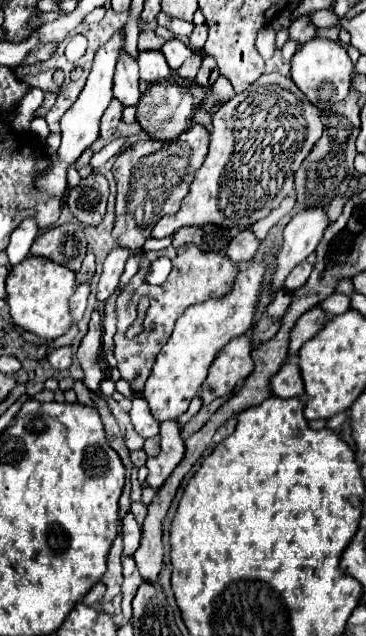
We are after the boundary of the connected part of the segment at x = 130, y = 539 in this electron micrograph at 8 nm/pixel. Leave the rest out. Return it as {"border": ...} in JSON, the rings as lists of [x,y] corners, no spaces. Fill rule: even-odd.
{"border":[[[127,512],[123,518],[123,556],[125,554],[133,554],[139,548],[139,540],[141,540],[141,526],[137,524],[133,512]]]}

